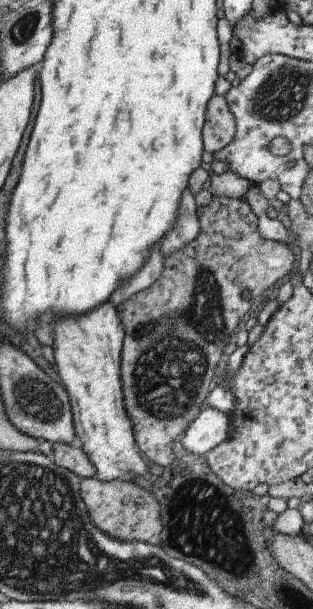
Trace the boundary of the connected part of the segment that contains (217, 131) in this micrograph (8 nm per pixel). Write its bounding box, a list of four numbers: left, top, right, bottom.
[203,94,235,152]

